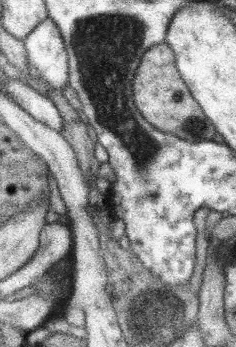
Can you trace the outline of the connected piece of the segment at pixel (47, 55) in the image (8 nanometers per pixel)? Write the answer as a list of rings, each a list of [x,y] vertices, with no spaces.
[[[51,18],[43,20],[23,42],[29,62],[41,79],[63,90],[69,81],[67,49],[55,22]]]

